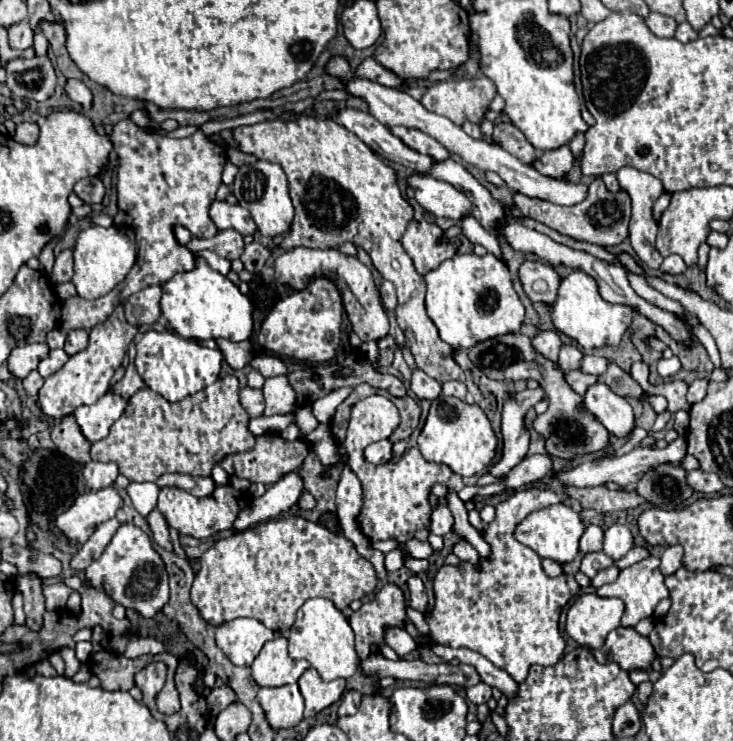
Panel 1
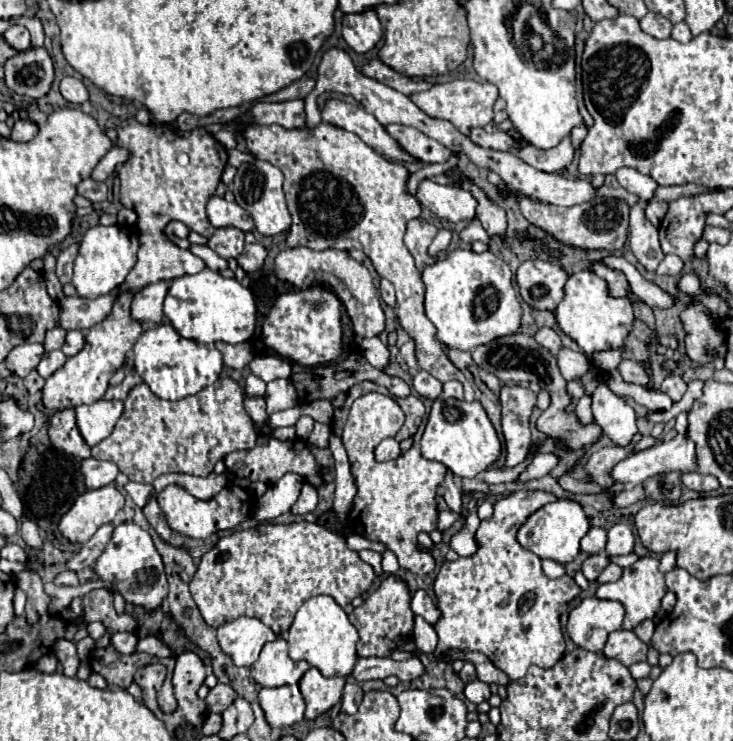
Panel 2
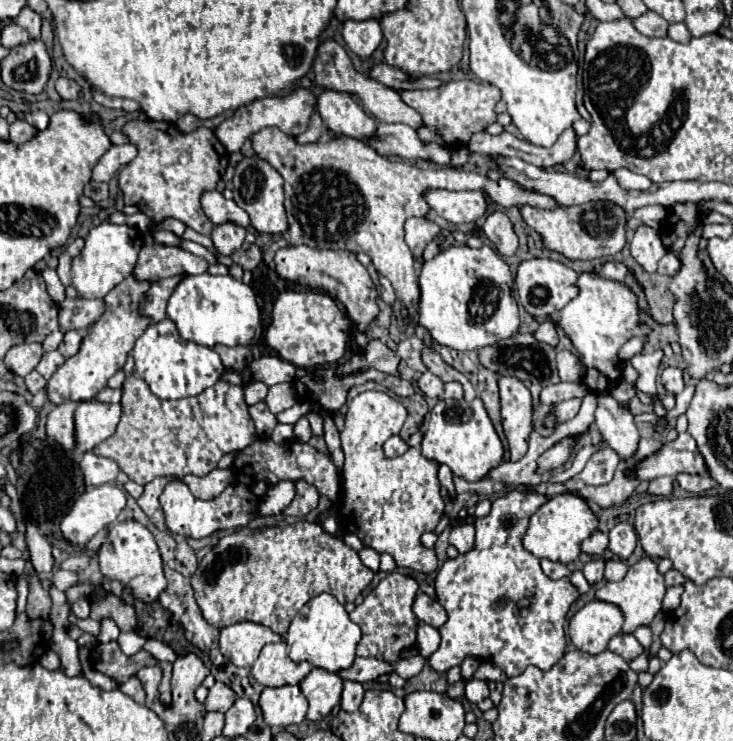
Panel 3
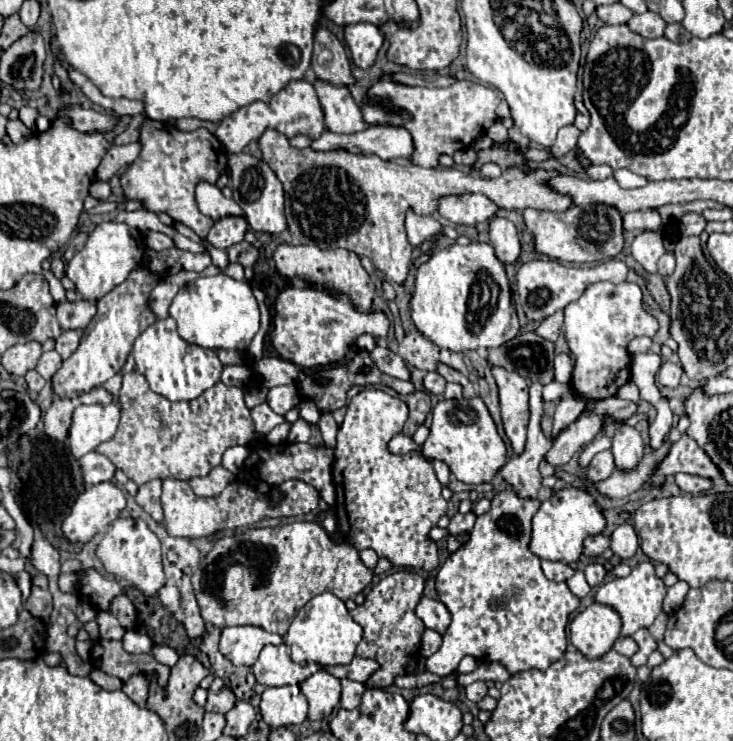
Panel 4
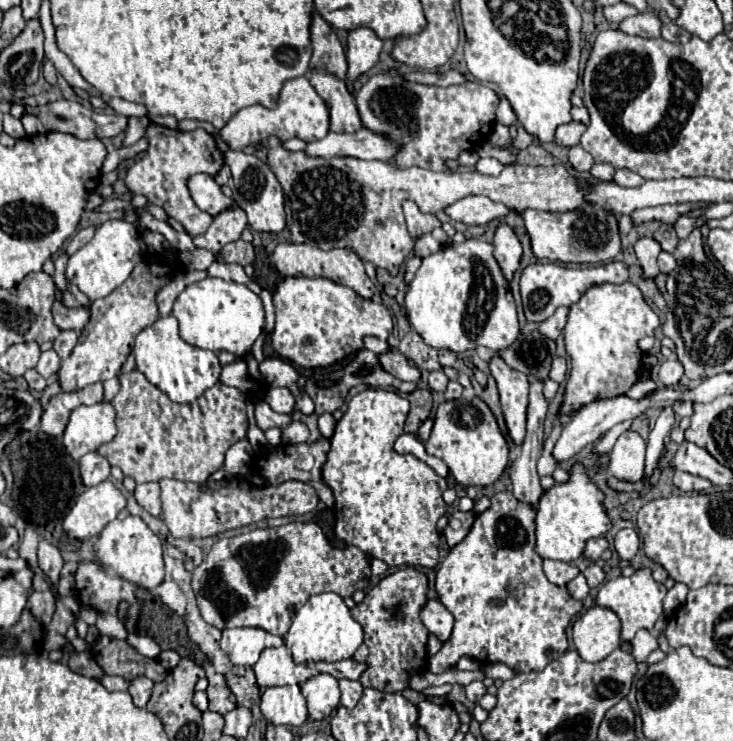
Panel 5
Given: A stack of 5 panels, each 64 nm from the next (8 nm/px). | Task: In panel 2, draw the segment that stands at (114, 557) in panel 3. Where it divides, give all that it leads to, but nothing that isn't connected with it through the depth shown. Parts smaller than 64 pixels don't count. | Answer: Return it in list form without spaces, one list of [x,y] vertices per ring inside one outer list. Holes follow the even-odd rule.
[[[124,522],[114,528],[110,542],[106,544],[104,552],[100,554],[92,570],[102,582],[112,584],[112,590],[120,592],[126,602],[134,606],[142,606],[148,612],[156,610],[162,604],[162,600],[168,596],[168,582],[166,582],[162,558],[156,552],[150,534],[132,522]]]

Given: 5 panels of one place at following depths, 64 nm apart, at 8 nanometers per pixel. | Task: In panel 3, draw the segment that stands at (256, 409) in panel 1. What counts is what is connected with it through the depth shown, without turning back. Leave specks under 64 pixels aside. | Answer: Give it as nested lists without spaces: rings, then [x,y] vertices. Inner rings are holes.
[[[258,402],[258,404],[252,404],[250,406],[250,416],[256,424],[256,432],[258,436],[270,436],[274,426],[278,424],[276,422],[276,416],[272,412],[268,412],[268,406],[266,402]]]

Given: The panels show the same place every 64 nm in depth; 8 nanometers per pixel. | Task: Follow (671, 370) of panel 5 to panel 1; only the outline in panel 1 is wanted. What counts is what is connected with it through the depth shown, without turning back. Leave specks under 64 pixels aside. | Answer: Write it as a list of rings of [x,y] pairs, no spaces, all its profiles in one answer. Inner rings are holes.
[[[672,380],[666,384],[658,386],[662,390],[662,396],[668,400],[668,410],[672,414],[676,414],[678,410],[690,410],[690,404],[686,402],[686,392],[688,392],[688,384],[682,380]]]

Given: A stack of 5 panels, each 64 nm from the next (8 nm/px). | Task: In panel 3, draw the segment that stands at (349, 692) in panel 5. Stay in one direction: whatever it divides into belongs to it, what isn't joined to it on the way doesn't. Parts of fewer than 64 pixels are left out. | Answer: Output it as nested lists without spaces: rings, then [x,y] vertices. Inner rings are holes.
[[[344,680],[344,692],[342,692],[342,710],[346,712],[356,712],[362,704],[364,698],[364,688],[360,682],[352,682],[352,680]]]

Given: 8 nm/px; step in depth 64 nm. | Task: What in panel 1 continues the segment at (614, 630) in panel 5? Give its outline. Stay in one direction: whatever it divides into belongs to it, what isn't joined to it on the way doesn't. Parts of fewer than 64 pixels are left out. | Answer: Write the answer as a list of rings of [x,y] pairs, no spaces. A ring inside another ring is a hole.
[[[580,594],[568,610],[566,632],[586,648],[602,648],[608,632],[620,626],[624,602],[598,594]]]

